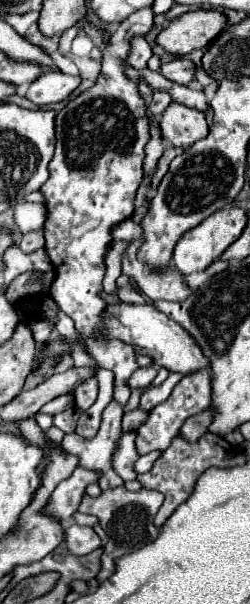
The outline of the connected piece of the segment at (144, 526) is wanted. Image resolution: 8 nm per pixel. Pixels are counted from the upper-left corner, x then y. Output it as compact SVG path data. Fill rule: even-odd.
M114 487L102 491L98 497L82 495L80 501L80 513L96 515L100 519L102 529L108 533L108 543L104 545L102 555L102 571L98 573L98 581L106 581L114 573L114 561L126 553L132 553L136 549L142 549L144 545L152 543L158 537L158 529L154 527L154 517L164 501L164 495L154 489L142 489L142 491L128 491L126 487Z

